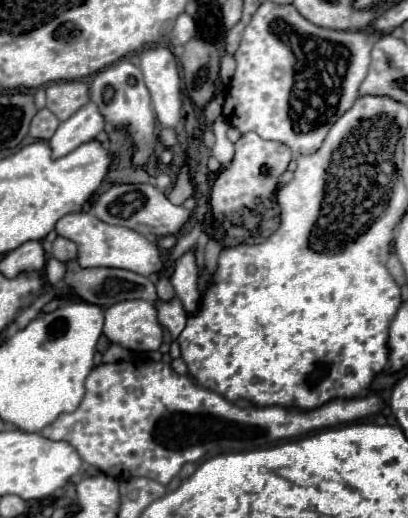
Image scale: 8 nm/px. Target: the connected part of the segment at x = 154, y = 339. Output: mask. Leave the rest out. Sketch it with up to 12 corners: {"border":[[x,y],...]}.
{"border":[[126,300],[104,312],[110,342],[136,352],[162,344],[150,302]]}

